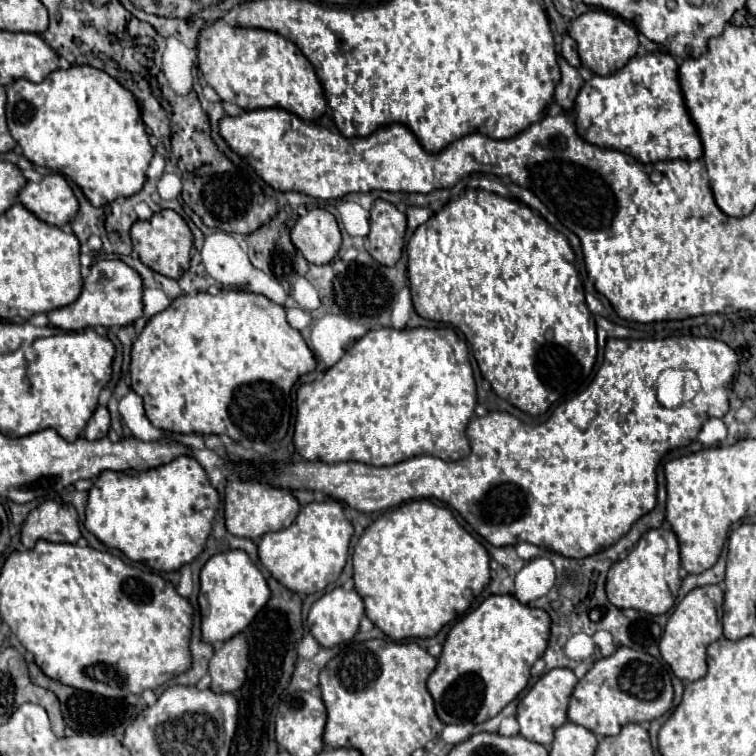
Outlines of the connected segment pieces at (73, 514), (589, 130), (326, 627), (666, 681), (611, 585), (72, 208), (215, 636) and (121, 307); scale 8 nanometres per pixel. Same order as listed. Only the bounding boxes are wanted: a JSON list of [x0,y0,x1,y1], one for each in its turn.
[[21,501,81,549],[575,51,703,165],[307,587,365,647],[569,647,673,735],[605,529,679,615],[17,173,79,227],[199,549,269,645],[47,259,145,331]]

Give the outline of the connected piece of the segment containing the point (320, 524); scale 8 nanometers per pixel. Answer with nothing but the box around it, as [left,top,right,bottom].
[257,501,353,595]

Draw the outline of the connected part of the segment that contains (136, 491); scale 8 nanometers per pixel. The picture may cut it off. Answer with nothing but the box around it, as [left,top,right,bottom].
[85,455,217,571]

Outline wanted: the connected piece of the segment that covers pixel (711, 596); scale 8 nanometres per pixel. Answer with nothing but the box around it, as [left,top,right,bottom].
[659,585,723,681]

